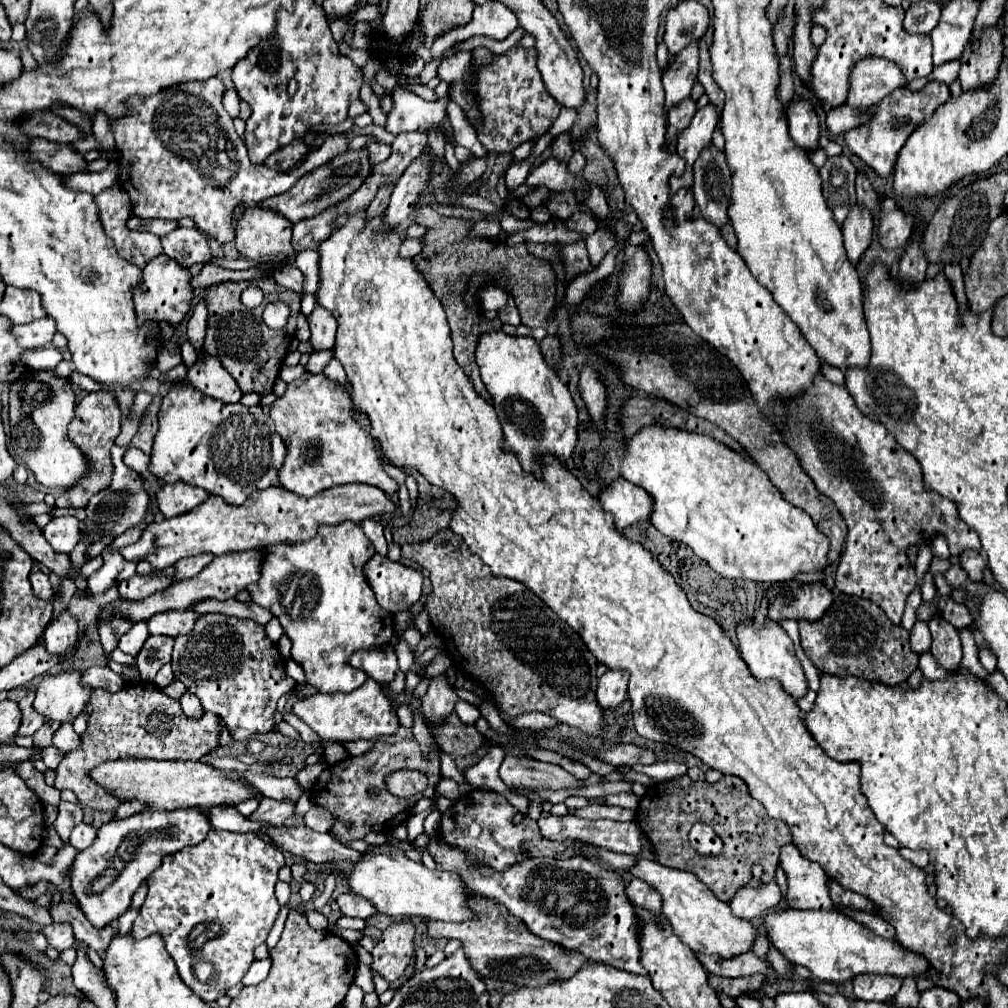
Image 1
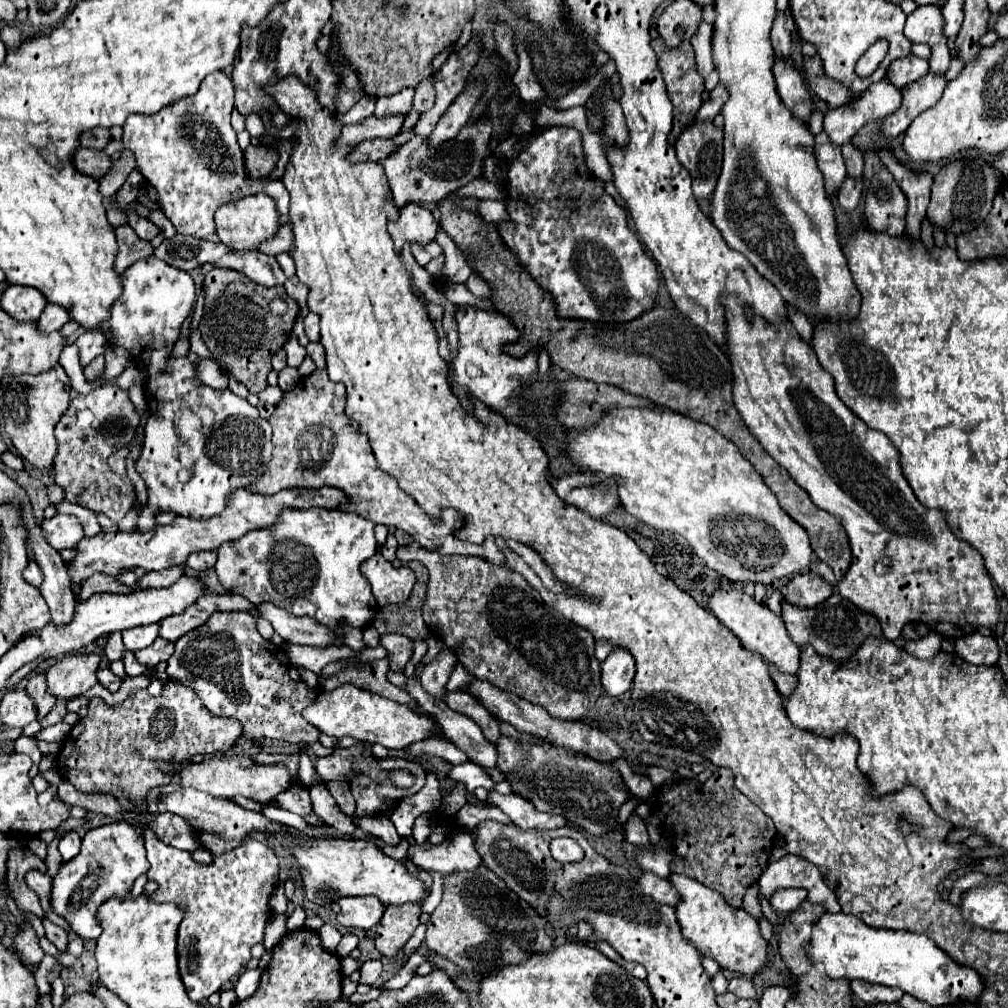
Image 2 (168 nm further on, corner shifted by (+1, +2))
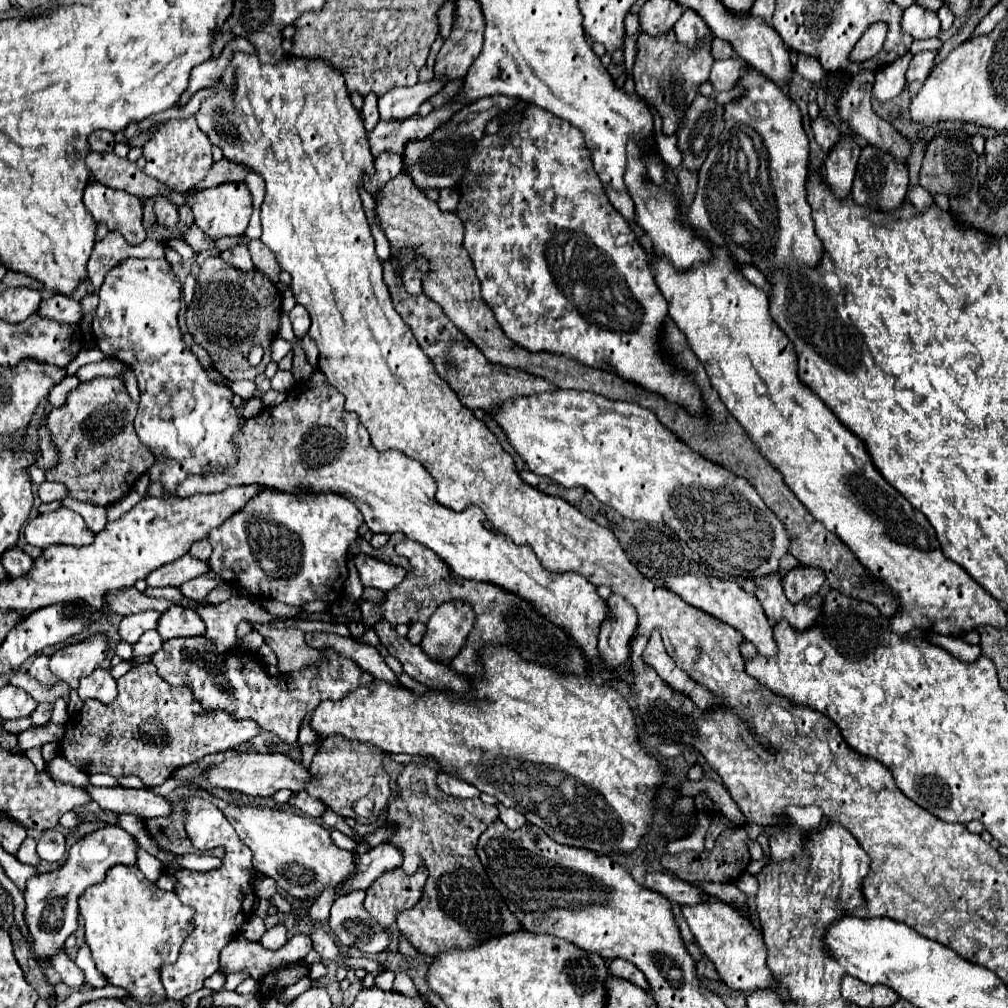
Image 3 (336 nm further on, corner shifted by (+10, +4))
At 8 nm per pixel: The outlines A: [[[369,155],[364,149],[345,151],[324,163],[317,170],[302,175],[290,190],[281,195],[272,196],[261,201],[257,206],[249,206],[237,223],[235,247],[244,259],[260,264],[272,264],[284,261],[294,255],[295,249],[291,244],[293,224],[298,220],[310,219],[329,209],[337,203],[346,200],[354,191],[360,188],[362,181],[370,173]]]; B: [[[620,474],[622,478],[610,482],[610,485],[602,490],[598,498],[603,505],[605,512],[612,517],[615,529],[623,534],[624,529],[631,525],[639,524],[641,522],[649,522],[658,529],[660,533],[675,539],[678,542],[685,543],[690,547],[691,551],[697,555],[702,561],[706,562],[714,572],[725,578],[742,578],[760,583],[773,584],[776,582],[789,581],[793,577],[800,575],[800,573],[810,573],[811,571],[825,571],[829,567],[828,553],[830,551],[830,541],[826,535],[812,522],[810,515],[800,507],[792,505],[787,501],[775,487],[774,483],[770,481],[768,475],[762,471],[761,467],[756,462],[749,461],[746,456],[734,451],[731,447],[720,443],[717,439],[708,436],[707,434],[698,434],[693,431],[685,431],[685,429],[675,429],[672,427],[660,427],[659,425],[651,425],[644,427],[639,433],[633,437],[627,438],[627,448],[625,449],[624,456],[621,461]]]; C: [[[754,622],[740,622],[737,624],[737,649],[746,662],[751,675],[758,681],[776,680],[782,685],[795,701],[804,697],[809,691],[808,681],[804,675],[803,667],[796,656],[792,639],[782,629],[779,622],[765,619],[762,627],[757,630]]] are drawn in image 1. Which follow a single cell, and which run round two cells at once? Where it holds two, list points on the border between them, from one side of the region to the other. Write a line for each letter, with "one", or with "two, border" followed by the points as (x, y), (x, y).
A: two, border (257, 205), (280, 213), (292, 224)
B: two, border (622, 478), (626, 478), (640, 486), (653, 499), (650, 522)
C: one

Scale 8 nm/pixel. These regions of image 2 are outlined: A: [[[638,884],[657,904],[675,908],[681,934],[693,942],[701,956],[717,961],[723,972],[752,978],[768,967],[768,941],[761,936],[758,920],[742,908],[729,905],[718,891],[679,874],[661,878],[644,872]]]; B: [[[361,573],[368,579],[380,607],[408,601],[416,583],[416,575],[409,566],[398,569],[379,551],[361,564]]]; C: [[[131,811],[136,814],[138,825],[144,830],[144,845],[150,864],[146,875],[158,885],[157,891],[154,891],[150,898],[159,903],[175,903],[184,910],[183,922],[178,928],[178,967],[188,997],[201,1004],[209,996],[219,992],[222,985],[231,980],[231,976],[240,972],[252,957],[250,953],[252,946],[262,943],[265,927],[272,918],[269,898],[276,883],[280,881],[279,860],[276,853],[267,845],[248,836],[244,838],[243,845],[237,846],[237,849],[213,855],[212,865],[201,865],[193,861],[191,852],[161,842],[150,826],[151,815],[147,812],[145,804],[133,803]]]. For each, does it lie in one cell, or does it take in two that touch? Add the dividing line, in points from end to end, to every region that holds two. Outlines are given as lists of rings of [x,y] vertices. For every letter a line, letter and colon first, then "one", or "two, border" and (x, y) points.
A: two, border (668, 878), (679, 894), (675, 907)
B: one
C: one

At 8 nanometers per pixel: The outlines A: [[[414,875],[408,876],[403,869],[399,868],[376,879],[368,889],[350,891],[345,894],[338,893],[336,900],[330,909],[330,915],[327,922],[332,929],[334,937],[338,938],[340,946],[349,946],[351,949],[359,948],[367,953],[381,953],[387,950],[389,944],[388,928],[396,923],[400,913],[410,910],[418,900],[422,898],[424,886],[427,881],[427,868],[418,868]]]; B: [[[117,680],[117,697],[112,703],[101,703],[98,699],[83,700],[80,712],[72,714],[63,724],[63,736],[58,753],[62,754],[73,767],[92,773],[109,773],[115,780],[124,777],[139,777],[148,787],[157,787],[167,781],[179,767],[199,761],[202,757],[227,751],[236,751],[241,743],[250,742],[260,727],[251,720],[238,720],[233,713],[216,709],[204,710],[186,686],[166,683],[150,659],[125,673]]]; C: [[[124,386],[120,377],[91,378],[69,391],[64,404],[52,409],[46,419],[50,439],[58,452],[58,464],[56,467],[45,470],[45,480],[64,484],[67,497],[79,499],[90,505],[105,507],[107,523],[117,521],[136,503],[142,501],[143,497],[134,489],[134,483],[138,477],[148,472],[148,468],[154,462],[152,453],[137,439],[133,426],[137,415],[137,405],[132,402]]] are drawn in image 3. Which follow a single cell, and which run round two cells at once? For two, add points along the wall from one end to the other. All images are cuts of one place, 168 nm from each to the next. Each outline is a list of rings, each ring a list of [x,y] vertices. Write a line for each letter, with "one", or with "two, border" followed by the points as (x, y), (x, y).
A: two, border (365, 890), (362, 903), (364, 909), (387, 932)
B: one
C: two, border (133, 488), (119, 499), (106, 508)

